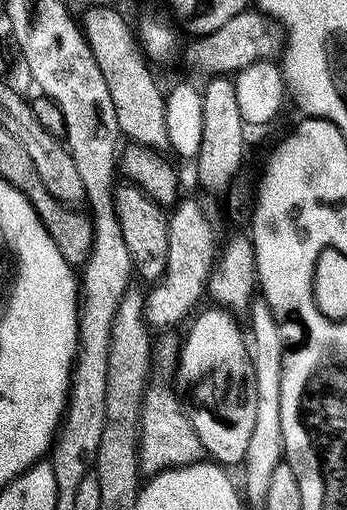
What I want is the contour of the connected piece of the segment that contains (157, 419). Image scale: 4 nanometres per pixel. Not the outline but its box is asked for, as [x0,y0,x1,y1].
[139,382,204,478]

